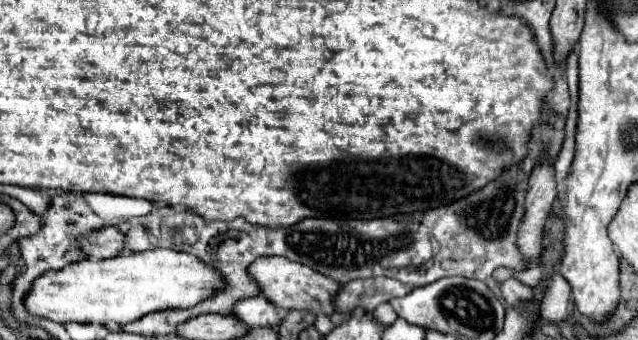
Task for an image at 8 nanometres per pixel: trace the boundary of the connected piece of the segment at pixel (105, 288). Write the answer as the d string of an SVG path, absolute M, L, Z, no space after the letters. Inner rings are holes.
M176 250L126 252L110 260L80 260L58 272L46 272L32 284L26 308L34 316L52 322L84 322L84 324L128 324L146 314L192 308L216 290L224 290L220 272L192 254Z

